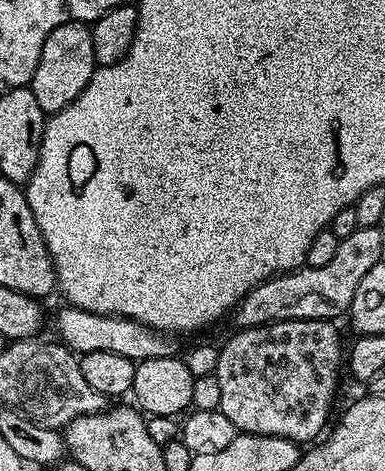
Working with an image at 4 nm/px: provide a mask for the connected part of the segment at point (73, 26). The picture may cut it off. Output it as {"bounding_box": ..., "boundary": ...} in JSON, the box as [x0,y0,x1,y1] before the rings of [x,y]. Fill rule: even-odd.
{"bounding_box":[30,20,97,114],"boundary":[[[71,20],[54,30],[46,38],[46,46],[42,46],[42,58],[38,58],[38,66],[34,70],[34,78],[30,85],[34,98],[38,98],[38,106],[46,114],[60,112],[90,82],[90,78],[97,70],[96,59],[94,58],[94,38],[92,29],[87,23],[79,20]]]}

